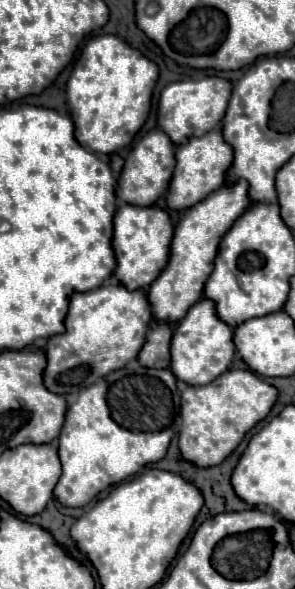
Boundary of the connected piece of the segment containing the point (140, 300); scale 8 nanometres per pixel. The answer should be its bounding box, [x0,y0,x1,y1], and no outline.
[42,284,152,396]

